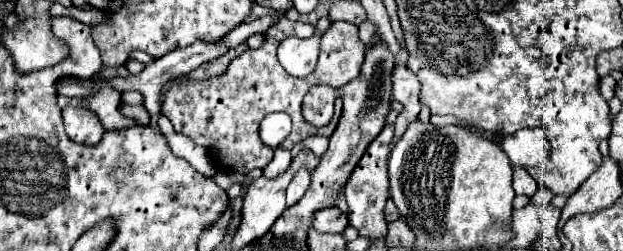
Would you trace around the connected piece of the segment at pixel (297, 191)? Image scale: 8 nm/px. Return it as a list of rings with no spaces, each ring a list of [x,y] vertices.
[[[300,169],[296,173],[296,177],[294,177],[294,181],[288,185],[288,191],[286,191],[286,207],[296,205],[302,199],[302,195],[306,193],[308,185],[310,185],[310,173],[304,171],[304,169]]]

